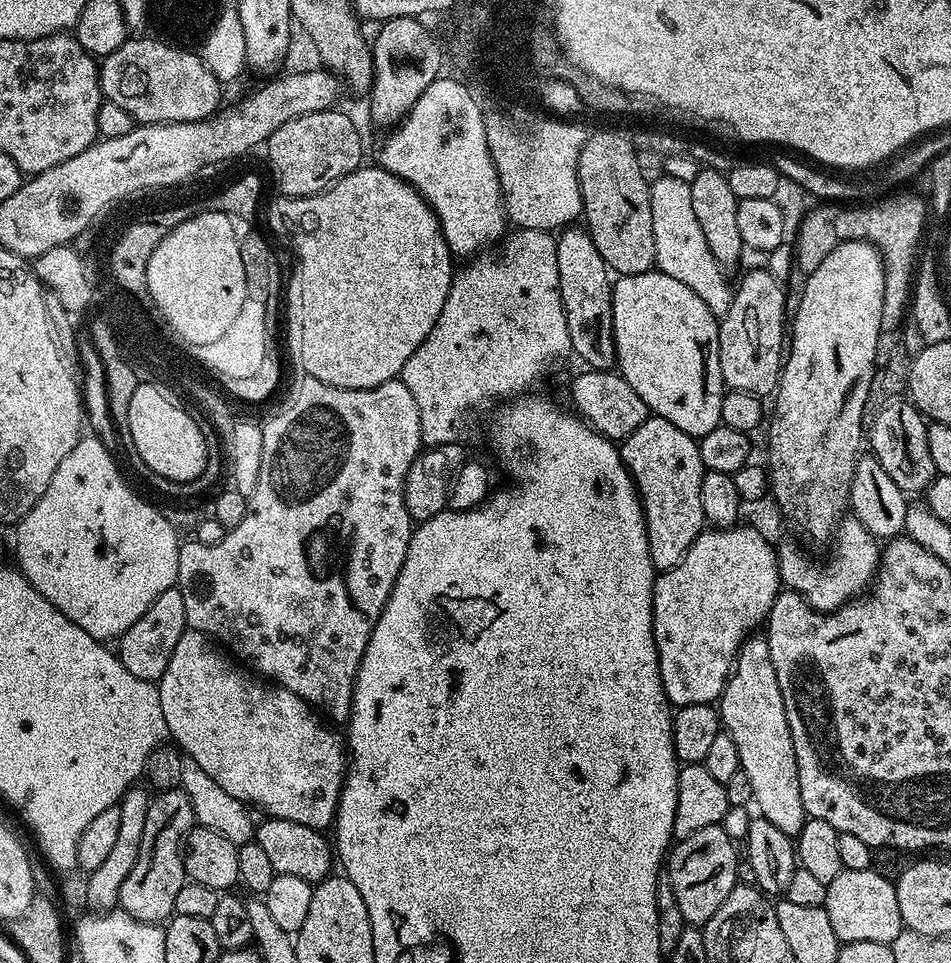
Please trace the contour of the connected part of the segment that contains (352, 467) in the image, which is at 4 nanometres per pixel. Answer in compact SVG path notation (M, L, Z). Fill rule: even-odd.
M300 374L297 377L288 392L284 409L274 413L268 421L263 421L262 470L258 470L258 486L254 486L254 494L248 497L246 518L242 518L238 526L227 529L222 542L214 546L199 544L195 538L189 539L189 544L188 541L181 543L176 582L182 594L182 602L186 605L188 628L198 630L213 641L221 640L229 648L227 651L237 661L245 660L240 662L247 665L253 673L290 690L313 709L321 713L329 712L334 719L344 722L352 712L354 682L358 666L362 662L362 654L366 650L366 642L370 642L370 634L394 590L394 582L402 570L402 562L406 562L406 550L410 550L414 521L406 510L404 483L410 466L422 451L418 406L414 402L414 394L406 390L399 378L387 380L373 388L339 388L326 382L318 382L318 378L313 376Z

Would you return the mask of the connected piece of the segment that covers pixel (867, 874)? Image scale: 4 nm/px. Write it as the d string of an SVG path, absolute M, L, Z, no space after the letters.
M872 868L841 870L838 878L828 884L822 907L830 914L830 926L844 944L876 942L891 945L905 929L904 919L898 910L898 894L892 880L882 878Z

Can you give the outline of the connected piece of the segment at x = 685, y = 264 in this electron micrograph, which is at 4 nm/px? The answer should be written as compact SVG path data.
M660 174L657 180L650 184L652 199L652 217L654 218L654 254L656 268L670 274L670 278L678 278L685 286L690 286L717 318L730 310L730 302L734 291L733 285L728 285L725 269L710 252L706 237L702 234L702 226L698 226L698 217L694 215L694 205L690 202L690 184L667 174Z

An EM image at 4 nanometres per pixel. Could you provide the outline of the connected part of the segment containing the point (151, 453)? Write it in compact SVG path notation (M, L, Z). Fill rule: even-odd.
M145 386L136 392L136 400L130 402L130 414L126 425L128 436L132 439L132 448L140 455L140 460L156 476L169 480L172 484L188 484L191 480L201 479L206 470L206 450L210 443L202 430L198 430L198 422L193 413L178 410L174 402L166 398L166 394L152 392L152 387Z

